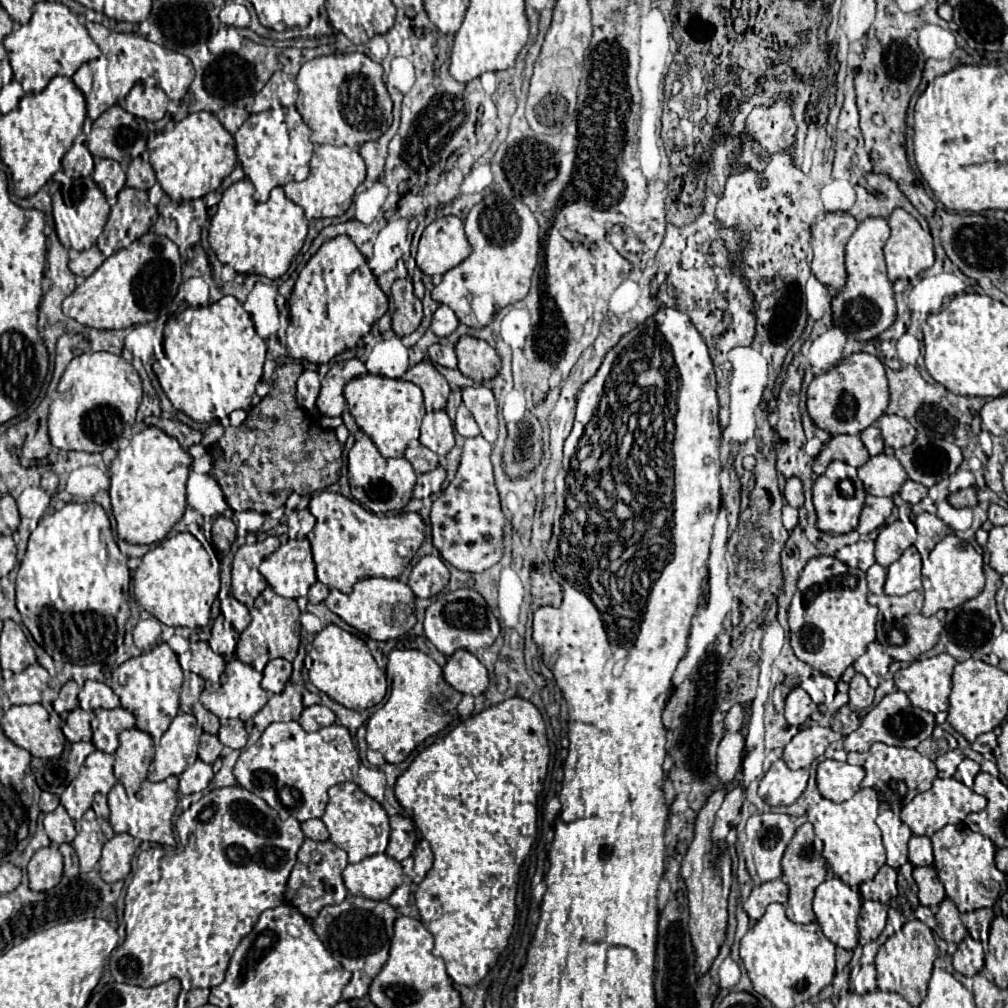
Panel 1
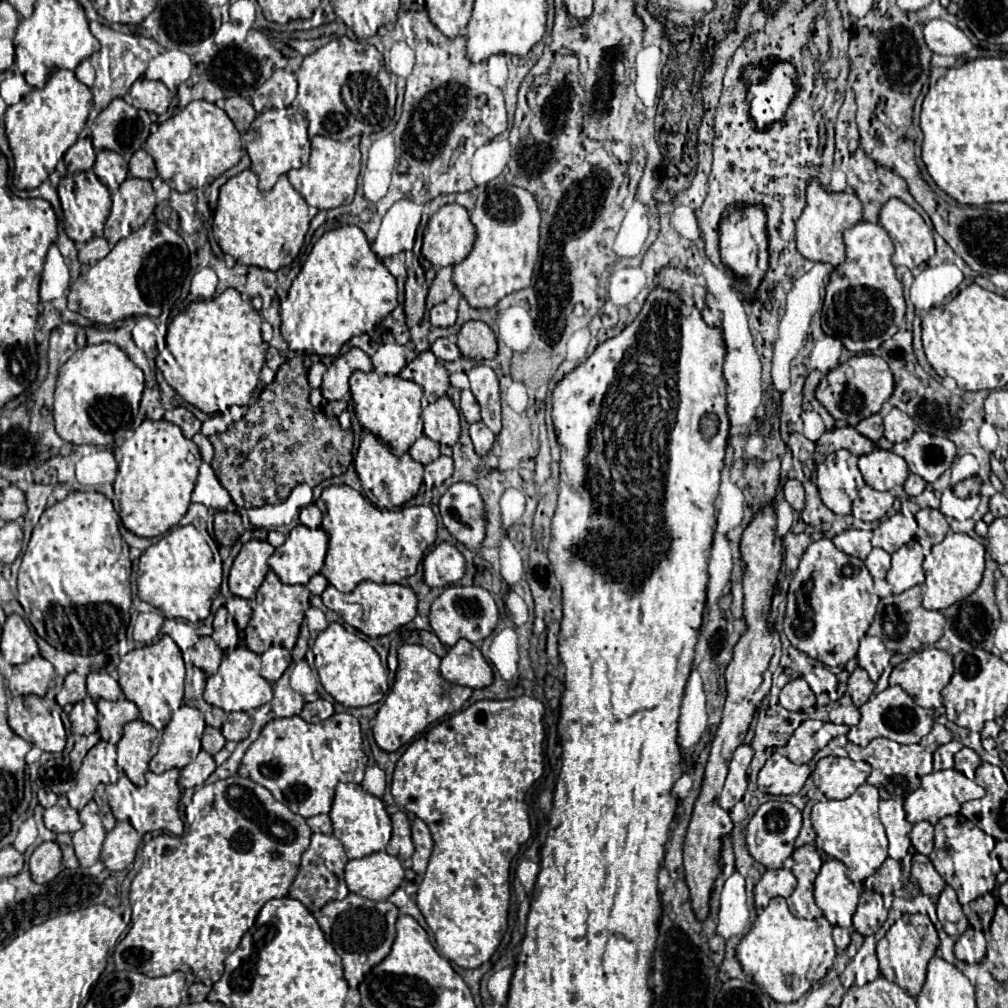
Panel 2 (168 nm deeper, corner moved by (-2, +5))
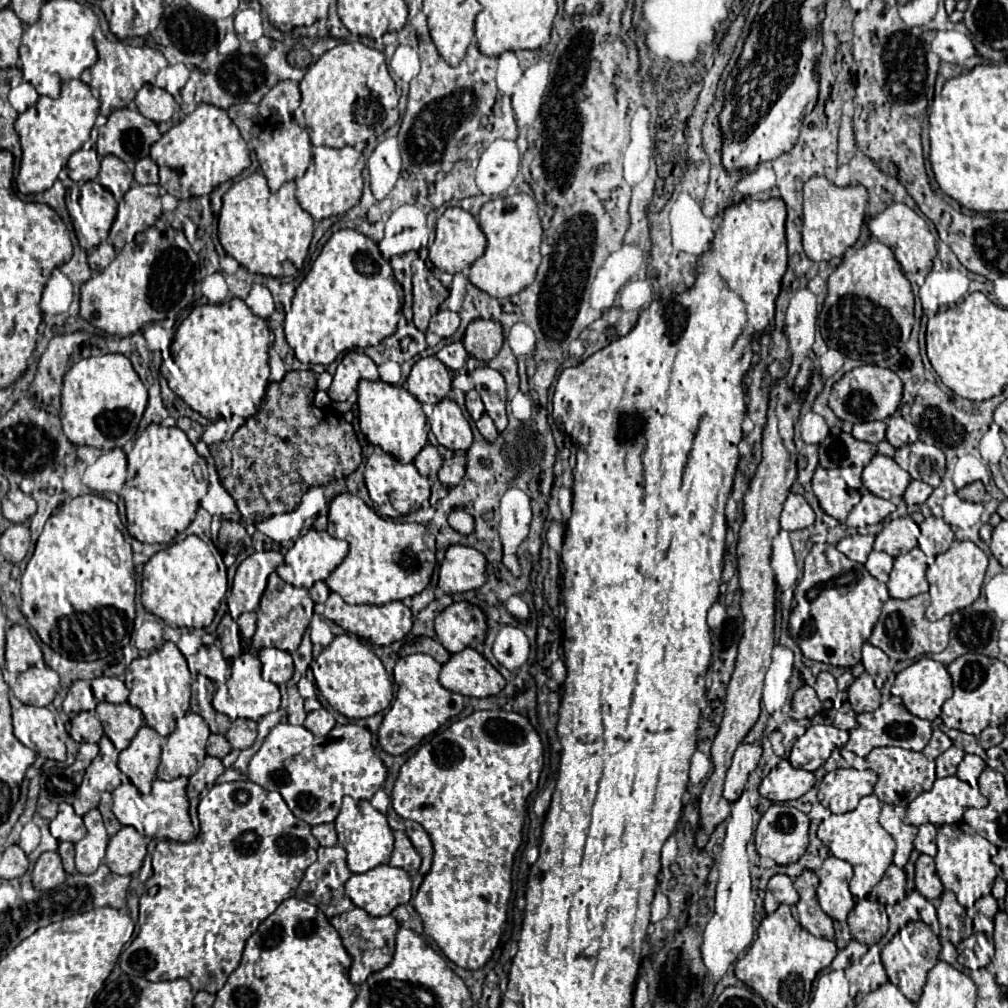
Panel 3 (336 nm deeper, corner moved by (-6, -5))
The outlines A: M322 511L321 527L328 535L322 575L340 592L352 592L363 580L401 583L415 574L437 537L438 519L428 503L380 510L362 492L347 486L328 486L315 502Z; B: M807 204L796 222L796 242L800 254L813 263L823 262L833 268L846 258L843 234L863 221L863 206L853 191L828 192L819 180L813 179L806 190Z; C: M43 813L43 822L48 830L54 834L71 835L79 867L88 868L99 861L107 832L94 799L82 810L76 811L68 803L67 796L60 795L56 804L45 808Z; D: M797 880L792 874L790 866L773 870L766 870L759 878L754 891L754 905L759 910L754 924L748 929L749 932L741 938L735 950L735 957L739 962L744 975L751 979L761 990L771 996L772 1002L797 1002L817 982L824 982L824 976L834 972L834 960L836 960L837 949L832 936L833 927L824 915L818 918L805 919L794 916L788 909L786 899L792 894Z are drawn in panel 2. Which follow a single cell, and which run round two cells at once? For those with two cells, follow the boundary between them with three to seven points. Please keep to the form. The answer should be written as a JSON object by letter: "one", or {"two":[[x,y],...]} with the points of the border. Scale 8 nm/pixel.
{"A":"one","B":"one","C":{"two":[[79,811],[78,819],[80,826],[71,835]]},"D":{"two":[[785,899],[776,895],[759,910]]}}

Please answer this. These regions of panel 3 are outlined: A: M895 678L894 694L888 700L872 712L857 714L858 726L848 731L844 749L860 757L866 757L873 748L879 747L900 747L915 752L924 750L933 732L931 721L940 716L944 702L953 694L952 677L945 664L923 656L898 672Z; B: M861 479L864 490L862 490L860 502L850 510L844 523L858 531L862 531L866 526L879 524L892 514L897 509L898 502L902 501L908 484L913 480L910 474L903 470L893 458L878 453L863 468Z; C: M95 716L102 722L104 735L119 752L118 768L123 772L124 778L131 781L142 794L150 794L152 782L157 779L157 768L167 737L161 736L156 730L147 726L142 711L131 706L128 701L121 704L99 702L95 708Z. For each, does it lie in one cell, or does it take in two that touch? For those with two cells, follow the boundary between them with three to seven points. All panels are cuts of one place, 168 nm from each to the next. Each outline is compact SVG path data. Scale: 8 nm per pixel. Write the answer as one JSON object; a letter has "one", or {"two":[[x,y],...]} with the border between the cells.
{"A":{"two":[[894,694],[899,697],[908,710],[930,721]]},"B":{"two":[[864,490],[869,490],[876,496],[891,500],[896,504]]},"C":{"two":[[144,722],[135,732],[129,743],[119,753]]}}

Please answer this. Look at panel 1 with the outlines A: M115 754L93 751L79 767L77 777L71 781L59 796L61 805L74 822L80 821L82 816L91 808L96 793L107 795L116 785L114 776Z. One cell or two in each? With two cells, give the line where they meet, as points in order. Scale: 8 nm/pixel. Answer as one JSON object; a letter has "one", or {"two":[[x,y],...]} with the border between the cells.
{"A":"one"}

